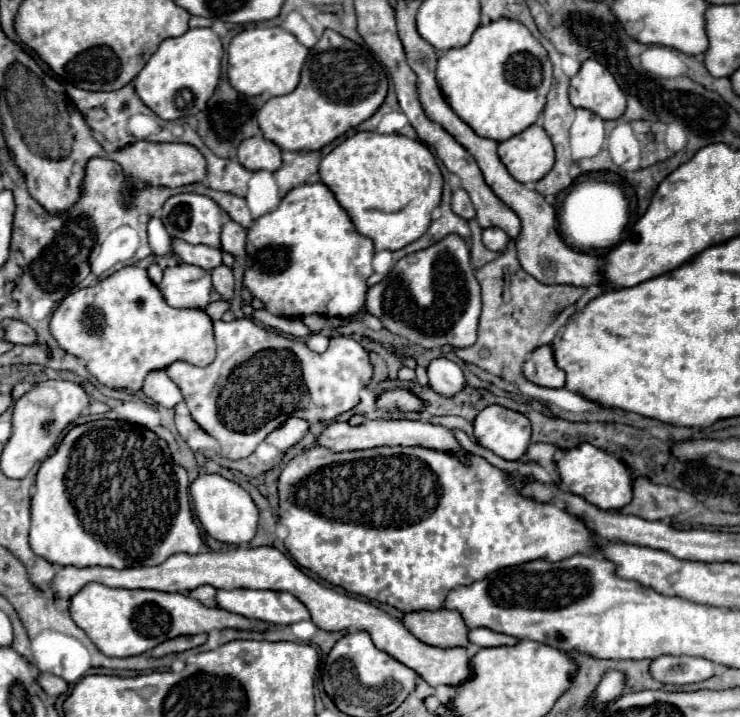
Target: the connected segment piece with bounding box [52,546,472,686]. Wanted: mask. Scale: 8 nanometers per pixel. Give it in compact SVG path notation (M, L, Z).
M260 546L260 548L232 548L230 552L212 552L204 550L198 554L174 554L168 560L164 560L158 566L140 566L140 568L74 568L66 566L52 584L52 592L56 598L70 600L82 586L88 582L100 582L104 586L112 588L148 588L148 590L162 590L162 592L190 592L202 584L210 584L214 588L254 588L254 590L284 590L300 598L304 606L308 606L312 614L312 622L328 632L338 630L368 630L374 644L388 652L392 658L400 660L408 668L416 670L430 686L460 686L472 678L472 656L468 648L456 646L456 648L438 648L428 646L420 642L414 634L406 630L406 626L398 620L388 616L384 610L356 600L352 596L340 594L332 588L322 586L314 578L306 576L294 562L290 562L280 550L272 546Z

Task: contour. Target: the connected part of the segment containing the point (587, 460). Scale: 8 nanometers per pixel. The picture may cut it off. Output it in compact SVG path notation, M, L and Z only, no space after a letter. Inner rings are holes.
M590 442L566 450L564 456L556 462L556 466L560 480L568 492L582 496L584 500L602 510L620 510L632 500L632 480L626 466L618 458L604 452L602 448L596 448Z

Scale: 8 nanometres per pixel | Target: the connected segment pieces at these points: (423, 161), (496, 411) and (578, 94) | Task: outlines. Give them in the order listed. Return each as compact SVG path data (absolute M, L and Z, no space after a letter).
M358 132L322 158L318 174L322 178L322 184L330 188L338 204L348 212L356 230L374 242L376 252L400 250L418 240L428 230L432 220L430 214L440 204L442 196L442 174L432 152L420 140L410 140L400 134Z
M488 406L474 420L478 444L504 460L520 460L530 444L530 434L530 420L504 406Z
M592 58L570 78L570 102L576 108L592 110L604 120L616 120L626 110L624 92L612 74Z

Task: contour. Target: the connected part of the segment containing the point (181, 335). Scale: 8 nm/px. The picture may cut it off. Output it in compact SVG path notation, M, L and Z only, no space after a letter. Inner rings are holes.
M124 266L108 278L100 280L94 286L76 290L68 294L50 320L50 332L60 344L60 348L72 356L78 356L86 362L88 372L104 386L116 390L138 392L144 384L144 378L152 370L164 370L170 364L184 360L194 366L208 366L216 358L216 344L212 332L212 320L204 310L196 308L172 308L166 304L158 286L148 278L146 270L138 266Z

